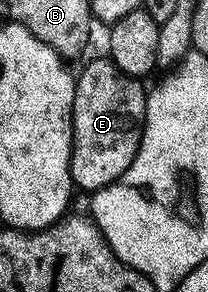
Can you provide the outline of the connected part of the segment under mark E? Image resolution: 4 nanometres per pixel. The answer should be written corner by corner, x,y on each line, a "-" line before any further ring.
101,56
88,62
75,75
76,91
72,109
72,159
70,176
72,185
77,191
95,192
103,186
110,185
134,160
140,147
140,136
144,133
144,110
148,106
146,90
140,87
137,79
122,73
107,57

